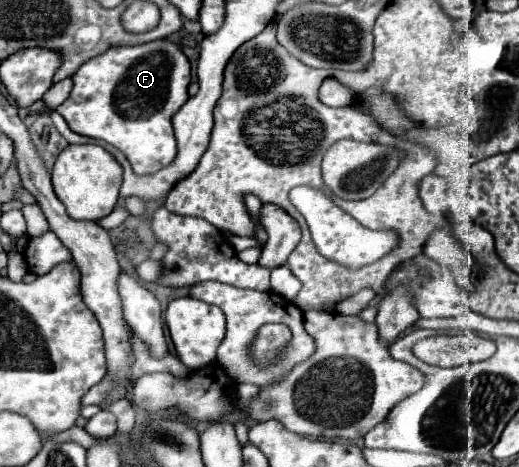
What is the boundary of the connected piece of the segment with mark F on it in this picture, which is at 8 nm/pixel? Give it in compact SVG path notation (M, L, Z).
M154 40L140 46L114 46L104 54L88 60L80 66L80 70L72 76L72 92L70 96L56 108L58 114L64 116L70 130L82 136L100 138L116 148L120 148L132 164L134 174L146 176L166 168L176 156L176 138L172 128L172 116L184 106L188 100L188 84L190 84L190 62L182 54L180 46L168 40Z

